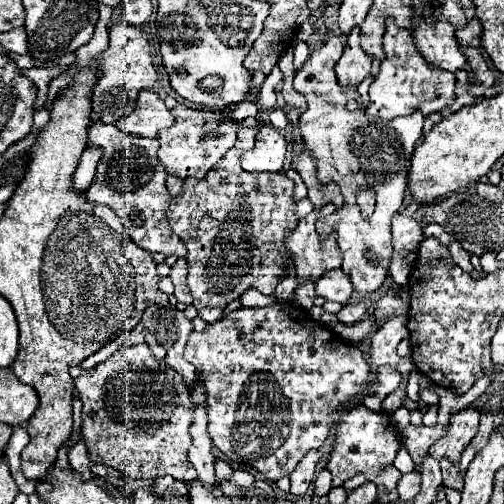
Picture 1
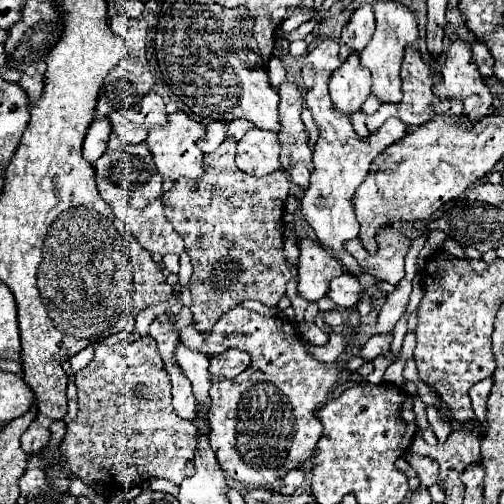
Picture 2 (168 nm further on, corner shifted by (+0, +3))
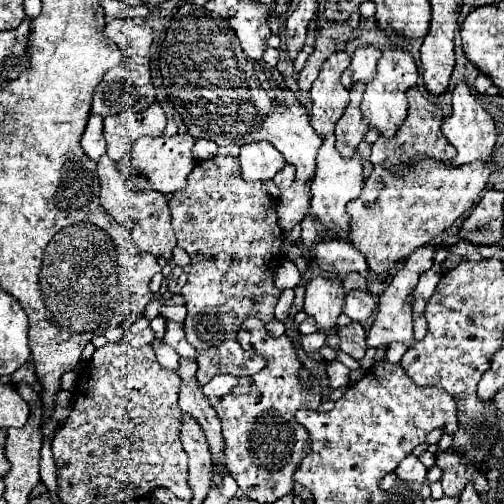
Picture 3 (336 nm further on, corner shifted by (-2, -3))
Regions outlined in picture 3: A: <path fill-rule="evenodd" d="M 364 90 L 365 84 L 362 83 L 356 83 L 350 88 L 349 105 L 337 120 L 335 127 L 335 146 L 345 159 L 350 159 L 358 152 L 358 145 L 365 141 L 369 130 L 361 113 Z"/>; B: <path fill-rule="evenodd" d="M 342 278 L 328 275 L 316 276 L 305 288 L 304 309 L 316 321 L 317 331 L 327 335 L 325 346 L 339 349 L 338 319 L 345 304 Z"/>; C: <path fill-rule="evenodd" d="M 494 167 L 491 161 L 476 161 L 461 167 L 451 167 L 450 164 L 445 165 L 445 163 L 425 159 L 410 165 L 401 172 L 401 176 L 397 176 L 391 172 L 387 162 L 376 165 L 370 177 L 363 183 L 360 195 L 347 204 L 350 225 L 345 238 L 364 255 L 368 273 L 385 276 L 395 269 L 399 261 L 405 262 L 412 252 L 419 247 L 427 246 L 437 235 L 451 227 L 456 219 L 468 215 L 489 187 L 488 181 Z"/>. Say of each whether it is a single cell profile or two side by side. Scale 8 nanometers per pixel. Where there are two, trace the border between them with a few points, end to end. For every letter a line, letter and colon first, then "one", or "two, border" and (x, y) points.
A: one
B: one
C: one

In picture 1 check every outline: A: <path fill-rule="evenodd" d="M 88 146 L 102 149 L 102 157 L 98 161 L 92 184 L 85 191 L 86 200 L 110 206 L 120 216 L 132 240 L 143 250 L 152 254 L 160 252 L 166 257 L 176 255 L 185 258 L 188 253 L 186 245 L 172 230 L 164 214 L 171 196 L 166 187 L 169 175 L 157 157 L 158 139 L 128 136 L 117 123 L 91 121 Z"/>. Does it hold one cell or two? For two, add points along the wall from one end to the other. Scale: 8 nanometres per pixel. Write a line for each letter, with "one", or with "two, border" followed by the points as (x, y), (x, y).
A: one

